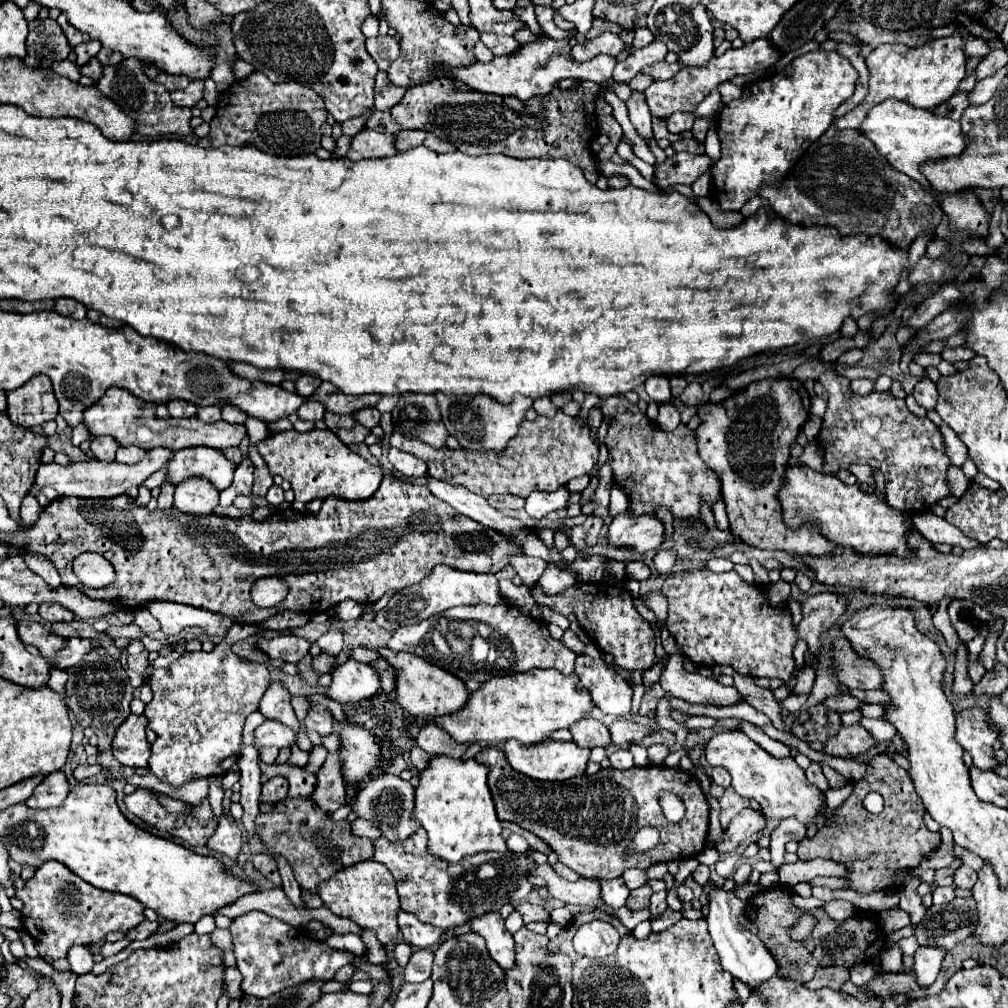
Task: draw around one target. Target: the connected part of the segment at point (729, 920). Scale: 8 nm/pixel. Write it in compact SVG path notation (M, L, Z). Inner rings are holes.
M699 864L697 870L693 872L693 878L697 884L703 886L703 890L709 892L709 914L707 914L707 924L709 924L709 934L715 942L717 954L721 958L721 966L731 972L735 978L747 982L751 988L757 988L763 980L771 978L777 973L777 962L767 948L763 948L763 942L747 932L739 924L739 916L745 910L745 902L739 900L733 892L723 892L721 888L709 888L709 868Z

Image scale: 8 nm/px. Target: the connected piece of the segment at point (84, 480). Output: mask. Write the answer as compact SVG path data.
M153 448L145 454L145 458L137 464L123 462L71 462L71 464L41 464L37 470L37 486L53 486L59 496L79 496L79 498L111 498L123 494L129 486L141 486L153 472L157 472L169 458L173 456L167 448Z

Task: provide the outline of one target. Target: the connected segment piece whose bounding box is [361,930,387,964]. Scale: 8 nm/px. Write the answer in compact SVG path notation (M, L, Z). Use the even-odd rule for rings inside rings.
M363 930L361 938L363 938L365 946L367 946L367 956L365 956L365 958L367 958L369 962L373 962L373 964L385 964L385 962L387 962L385 950L383 950L381 942L375 938L375 934L369 932L369 930Z

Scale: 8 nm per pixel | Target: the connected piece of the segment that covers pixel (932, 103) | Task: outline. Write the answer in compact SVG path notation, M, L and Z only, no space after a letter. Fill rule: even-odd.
M959 32L947 38L931 40L919 48L909 48L905 44L881 44L877 46L869 56L867 56L867 68L869 68L869 94L865 100L839 118L837 128L841 128L841 120L863 120L867 112L887 100L887 98L897 98L905 100L911 106L921 106L925 110L933 110L941 104L945 104L959 88L959 82L965 78L965 52L963 52L963 40Z

